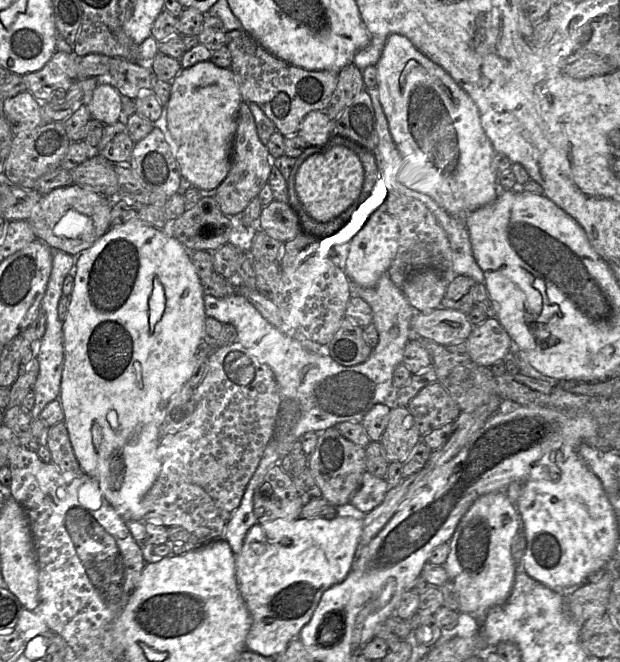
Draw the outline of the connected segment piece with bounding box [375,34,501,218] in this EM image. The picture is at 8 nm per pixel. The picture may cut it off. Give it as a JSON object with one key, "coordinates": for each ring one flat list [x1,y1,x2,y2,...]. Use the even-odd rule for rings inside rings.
{"coordinates":[[400,34,388,37,375,68,379,100,388,119,391,135,399,151,417,173,420,193,429,195,446,212,459,218,492,203,498,190,501,190,492,172,494,148,482,128,479,110,471,97,441,66]]}

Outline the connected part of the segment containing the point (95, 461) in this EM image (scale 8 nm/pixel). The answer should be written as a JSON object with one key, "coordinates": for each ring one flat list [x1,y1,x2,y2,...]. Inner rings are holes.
{"coordinates":[[130,220,123,225,111,226,102,237,79,255,70,304,62,326,64,365,59,401,64,411,65,420,63,423,66,424,74,454,84,474,98,482,105,502,113,507,124,521,140,521,141,501,156,480,162,466,157,456,160,427,165,419,170,401,191,377,198,351,203,346,207,317,203,285,191,261,190,252,174,236,167,235,161,229,141,220],[110,410,115,410,118,414,116,429,113,429,107,421,107,413]]}

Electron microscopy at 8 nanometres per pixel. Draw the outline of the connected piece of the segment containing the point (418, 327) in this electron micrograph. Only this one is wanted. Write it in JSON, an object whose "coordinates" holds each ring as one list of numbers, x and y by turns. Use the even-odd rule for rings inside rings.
{"coordinates":[[440,306,431,312,415,312,410,328,414,336,446,346,465,341,472,324,463,312]]}

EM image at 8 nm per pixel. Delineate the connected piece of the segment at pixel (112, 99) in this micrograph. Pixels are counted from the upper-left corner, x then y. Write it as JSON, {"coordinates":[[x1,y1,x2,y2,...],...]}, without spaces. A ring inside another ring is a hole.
{"coordinates":[[102,81,92,92,87,107,92,119,104,125,112,125,122,117,120,93,109,82]]}

